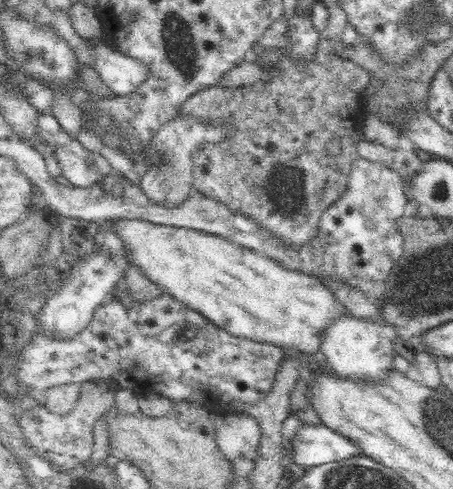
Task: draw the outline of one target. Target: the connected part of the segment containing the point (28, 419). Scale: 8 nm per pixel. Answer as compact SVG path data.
M92 380L83 388L73 409L64 415L52 413L44 404L36 406L34 410L26 410L18 419L17 430L24 433L26 441L32 445L34 452L44 459L48 459L56 471L67 471L90 458L93 449L94 423L113 409L114 392L112 387L103 380Z

